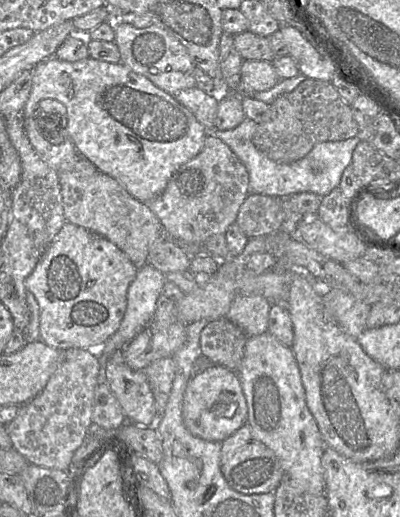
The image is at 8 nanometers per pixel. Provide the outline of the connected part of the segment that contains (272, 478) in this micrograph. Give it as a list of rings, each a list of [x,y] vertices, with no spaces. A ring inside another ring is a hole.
[[[247,424],[221,442],[220,468],[228,485],[246,495],[273,493],[285,479],[278,458],[272,450],[253,436]]]

